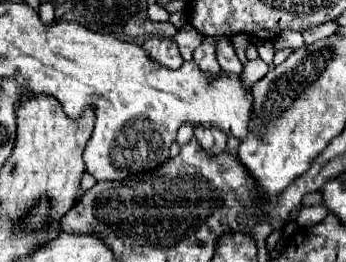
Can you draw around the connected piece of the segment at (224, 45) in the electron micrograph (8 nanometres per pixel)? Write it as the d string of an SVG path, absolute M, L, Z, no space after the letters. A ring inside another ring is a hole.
M230 39L216 41L216 59L218 59L224 73L236 73L236 75L242 73L242 63L238 61Z

